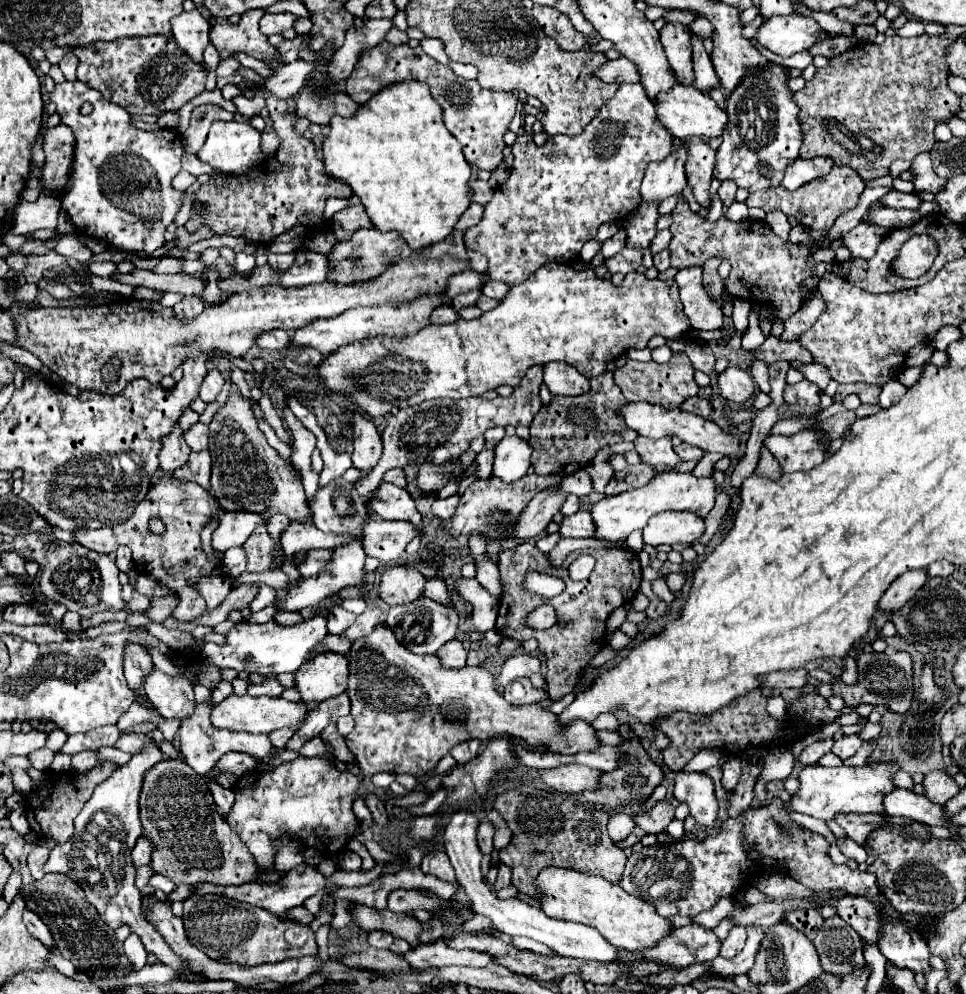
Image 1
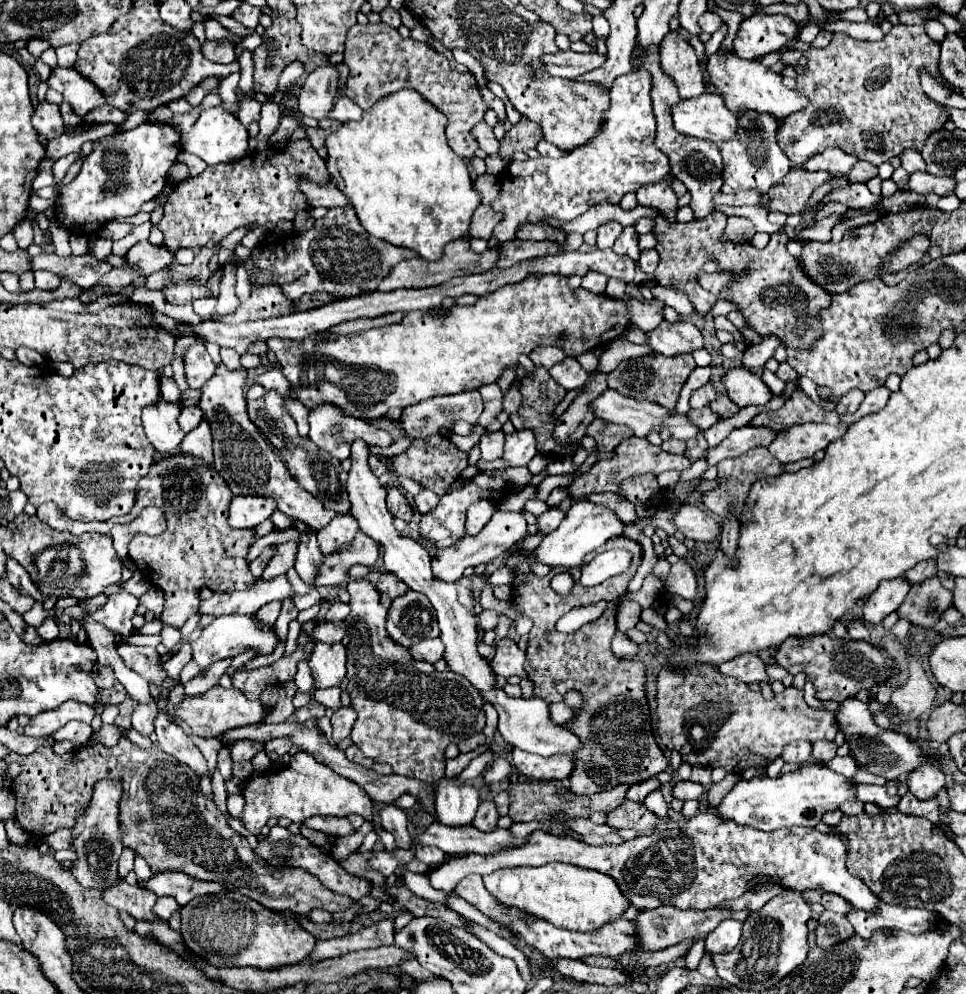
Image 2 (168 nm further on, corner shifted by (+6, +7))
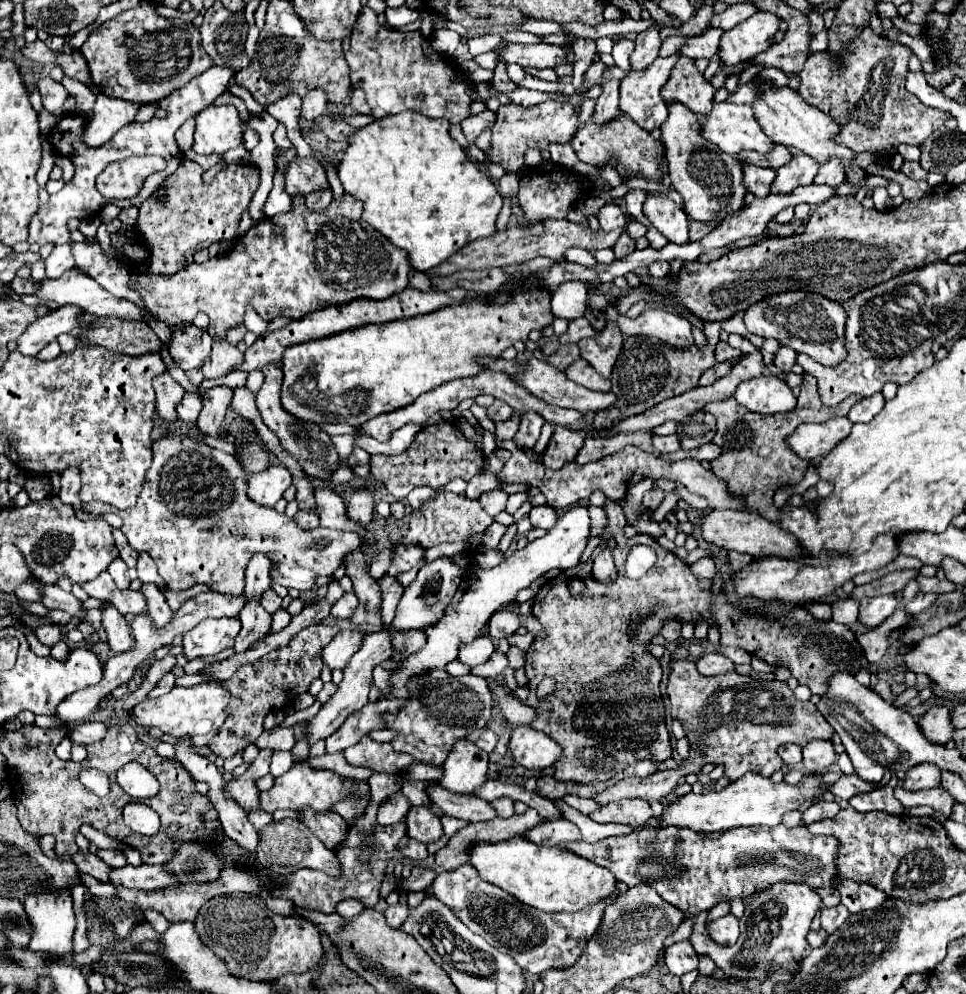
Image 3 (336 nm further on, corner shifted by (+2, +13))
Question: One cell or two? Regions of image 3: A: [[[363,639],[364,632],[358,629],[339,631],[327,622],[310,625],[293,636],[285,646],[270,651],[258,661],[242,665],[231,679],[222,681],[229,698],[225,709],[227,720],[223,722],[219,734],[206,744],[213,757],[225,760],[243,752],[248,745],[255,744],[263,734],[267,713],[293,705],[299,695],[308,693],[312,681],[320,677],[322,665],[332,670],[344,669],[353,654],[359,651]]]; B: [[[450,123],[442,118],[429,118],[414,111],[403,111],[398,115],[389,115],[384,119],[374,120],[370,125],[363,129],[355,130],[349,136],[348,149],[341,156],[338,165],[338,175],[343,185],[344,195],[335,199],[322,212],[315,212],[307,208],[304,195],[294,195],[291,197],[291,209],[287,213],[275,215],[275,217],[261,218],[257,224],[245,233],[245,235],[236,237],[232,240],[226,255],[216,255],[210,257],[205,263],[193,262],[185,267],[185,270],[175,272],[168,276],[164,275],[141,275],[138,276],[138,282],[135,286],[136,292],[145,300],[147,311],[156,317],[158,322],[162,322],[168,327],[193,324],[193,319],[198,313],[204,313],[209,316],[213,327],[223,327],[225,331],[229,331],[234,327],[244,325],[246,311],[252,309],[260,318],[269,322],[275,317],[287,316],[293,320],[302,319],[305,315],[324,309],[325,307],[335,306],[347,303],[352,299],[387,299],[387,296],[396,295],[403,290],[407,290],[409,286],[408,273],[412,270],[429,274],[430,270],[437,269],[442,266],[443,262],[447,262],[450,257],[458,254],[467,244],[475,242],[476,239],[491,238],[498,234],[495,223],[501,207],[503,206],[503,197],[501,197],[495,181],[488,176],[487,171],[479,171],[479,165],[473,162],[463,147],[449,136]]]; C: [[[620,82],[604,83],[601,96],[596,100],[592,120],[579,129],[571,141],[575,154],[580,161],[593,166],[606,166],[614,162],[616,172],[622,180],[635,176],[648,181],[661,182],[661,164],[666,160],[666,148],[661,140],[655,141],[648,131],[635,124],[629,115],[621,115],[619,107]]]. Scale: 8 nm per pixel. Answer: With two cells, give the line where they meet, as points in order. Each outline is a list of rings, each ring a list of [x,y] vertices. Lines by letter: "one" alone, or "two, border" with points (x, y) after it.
A: two, border (338, 630), (321, 650), (320, 657), (323, 664)
B: two, border (345, 194), (351, 194), (363, 205), (361, 217), (365, 222), (405, 252), (412, 269)
C: two, border (620, 114), (605, 125), (598, 126), (591, 122)

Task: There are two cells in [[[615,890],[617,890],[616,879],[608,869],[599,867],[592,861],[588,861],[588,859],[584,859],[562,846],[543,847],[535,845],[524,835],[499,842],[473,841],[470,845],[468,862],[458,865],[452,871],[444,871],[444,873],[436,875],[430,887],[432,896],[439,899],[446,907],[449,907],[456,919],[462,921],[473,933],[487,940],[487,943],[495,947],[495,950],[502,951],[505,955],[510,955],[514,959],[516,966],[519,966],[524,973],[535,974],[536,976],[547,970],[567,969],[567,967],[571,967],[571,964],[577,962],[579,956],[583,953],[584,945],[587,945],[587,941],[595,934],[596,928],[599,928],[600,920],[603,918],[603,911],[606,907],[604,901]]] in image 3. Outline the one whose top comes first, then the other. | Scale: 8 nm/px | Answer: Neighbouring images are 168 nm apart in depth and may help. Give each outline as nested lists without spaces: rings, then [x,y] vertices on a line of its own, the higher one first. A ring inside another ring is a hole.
[[[524,835],[499,842],[473,841],[470,845],[468,863],[476,869],[479,877],[492,885],[498,885],[519,901],[546,913],[575,912],[588,905],[606,901],[615,890],[616,879],[611,871],[595,865],[562,846],[543,847],[531,843]]]
[[[468,862],[436,875],[430,891],[473,933],[487,940],[495,950],[510,955],[524,973],[536,976],[547,970],[567,969],[575,964],[583,953],[584,945],[599,928],[606,907],[605,902],[600,902],[575,912],[539,911],[498,885],[484,881]]]

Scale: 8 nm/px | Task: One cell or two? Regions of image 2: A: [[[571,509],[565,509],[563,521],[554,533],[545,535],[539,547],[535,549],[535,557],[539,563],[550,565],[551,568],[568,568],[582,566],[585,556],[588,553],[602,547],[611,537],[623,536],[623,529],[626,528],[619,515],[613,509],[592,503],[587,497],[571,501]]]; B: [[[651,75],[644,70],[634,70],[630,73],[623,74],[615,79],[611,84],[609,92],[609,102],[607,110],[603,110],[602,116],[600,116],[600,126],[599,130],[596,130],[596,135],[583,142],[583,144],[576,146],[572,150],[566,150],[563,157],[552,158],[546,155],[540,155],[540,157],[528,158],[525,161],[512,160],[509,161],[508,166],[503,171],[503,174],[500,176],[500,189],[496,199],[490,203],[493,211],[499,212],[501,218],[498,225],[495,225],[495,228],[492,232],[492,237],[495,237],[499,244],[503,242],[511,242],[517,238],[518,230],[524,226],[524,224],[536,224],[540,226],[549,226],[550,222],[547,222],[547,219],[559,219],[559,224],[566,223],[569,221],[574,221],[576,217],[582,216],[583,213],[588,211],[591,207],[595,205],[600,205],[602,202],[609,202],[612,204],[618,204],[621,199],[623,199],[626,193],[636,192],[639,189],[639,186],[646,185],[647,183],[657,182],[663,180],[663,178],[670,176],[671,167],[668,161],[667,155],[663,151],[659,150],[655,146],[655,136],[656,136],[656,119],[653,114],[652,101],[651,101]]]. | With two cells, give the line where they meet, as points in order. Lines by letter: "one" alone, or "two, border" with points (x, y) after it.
A: one
B: one

